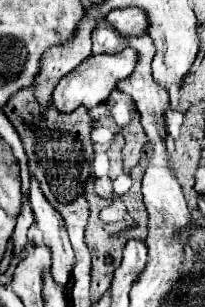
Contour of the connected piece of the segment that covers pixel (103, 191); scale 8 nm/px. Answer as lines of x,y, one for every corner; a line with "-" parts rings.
108,176
96,178
96,180
94,180
94,192
96,192
96,196
100,196
100,198
110,198
110,196
112,196
112,180
110,180

